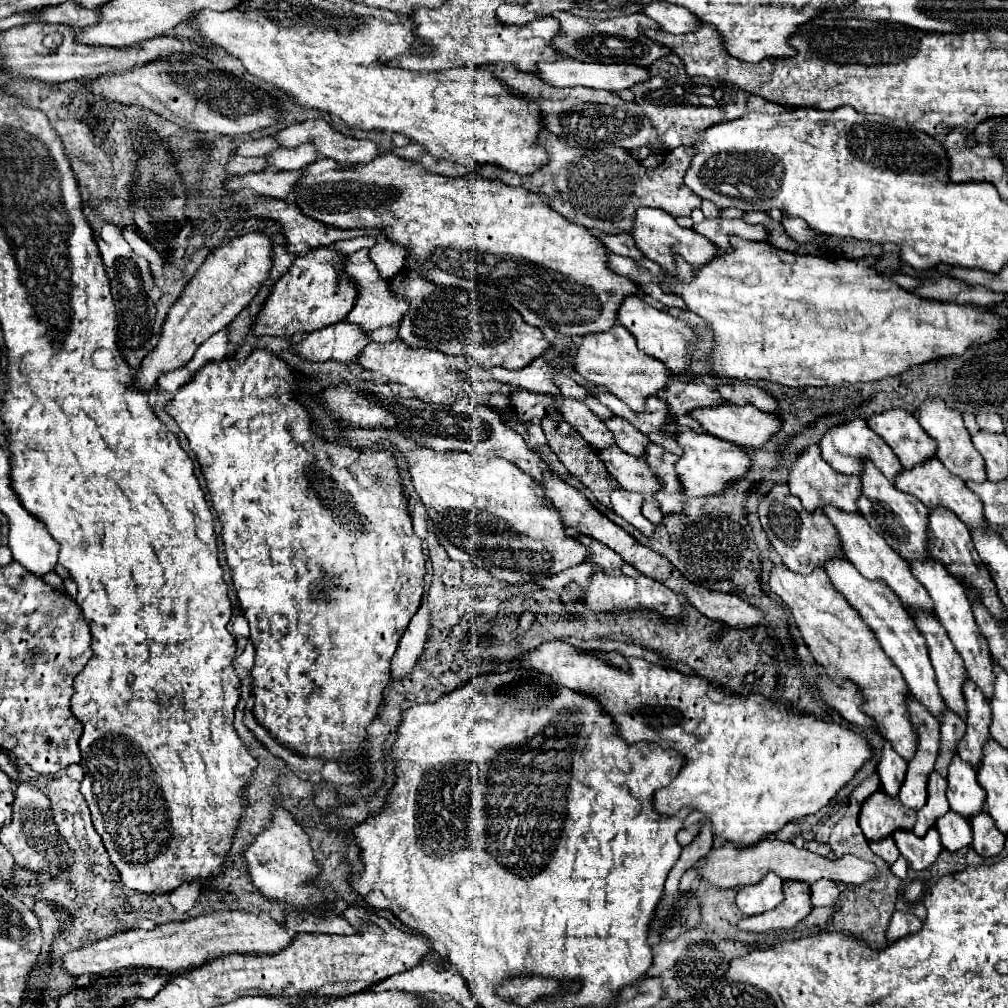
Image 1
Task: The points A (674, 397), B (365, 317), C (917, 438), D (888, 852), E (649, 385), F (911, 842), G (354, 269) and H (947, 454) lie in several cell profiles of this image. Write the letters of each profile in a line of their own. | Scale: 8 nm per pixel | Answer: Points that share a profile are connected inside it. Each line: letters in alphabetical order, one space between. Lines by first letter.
A
B G
C
D
E
F
H

